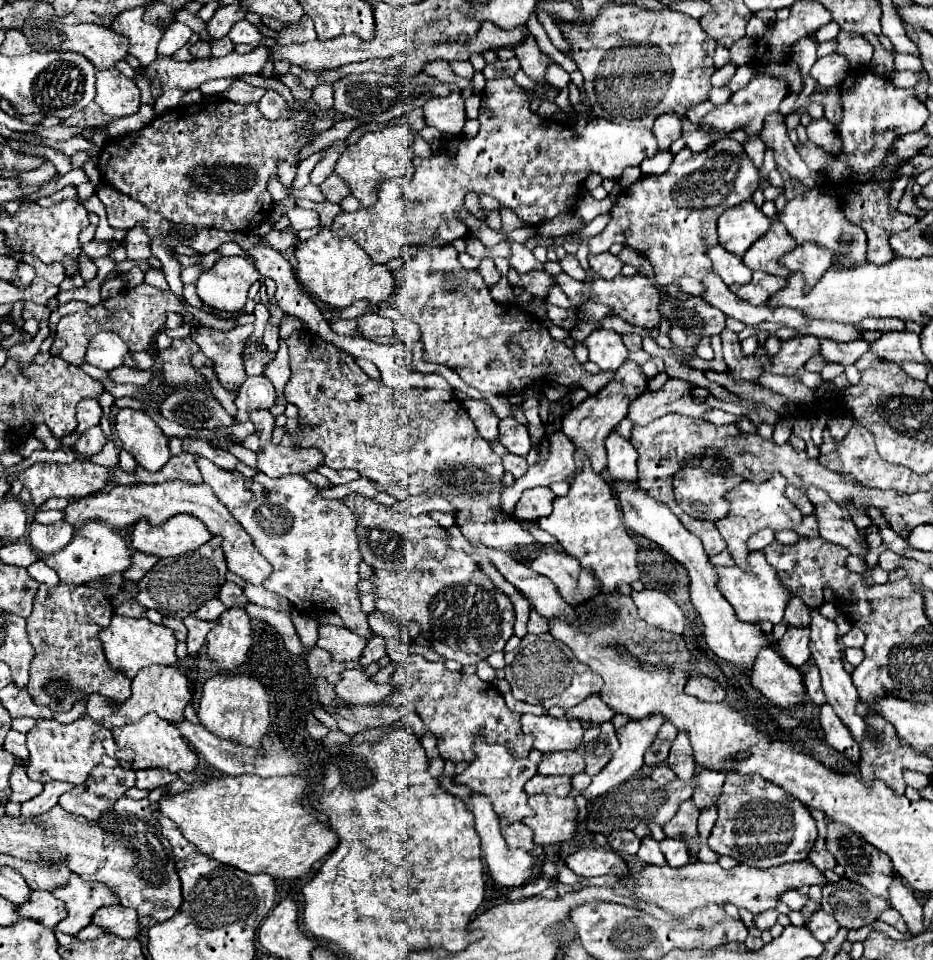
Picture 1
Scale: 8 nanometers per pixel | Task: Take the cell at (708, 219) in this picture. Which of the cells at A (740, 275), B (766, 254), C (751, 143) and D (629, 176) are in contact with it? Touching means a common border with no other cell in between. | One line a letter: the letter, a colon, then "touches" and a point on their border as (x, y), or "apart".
A: touches (709, 257)
B: apart
C: touches (749, 158)
D: touches (632, 183)

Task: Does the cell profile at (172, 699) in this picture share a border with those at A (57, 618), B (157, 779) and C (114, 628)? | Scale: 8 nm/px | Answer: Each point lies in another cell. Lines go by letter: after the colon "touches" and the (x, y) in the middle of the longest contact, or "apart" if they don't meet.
A: touches (109, 701)
B: apart
C: touches (152, 665)

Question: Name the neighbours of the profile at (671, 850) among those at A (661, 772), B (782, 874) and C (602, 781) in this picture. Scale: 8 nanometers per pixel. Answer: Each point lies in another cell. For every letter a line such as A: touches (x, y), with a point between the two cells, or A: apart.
A: apart
B: touches (677, 866)
C: apart

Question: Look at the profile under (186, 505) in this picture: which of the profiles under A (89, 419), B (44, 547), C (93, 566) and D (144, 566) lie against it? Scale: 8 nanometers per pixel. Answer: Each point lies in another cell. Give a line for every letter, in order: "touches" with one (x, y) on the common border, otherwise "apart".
A: apart
B: touches (70, 523)
C: touches (102, 522)
D: apart

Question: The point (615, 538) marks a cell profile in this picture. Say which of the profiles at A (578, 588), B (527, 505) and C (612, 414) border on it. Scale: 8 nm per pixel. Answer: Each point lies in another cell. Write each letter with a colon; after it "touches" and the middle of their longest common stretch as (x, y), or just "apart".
A: touches (587, 567)
B: touches (549, 513)
C: touches (592, 468)

